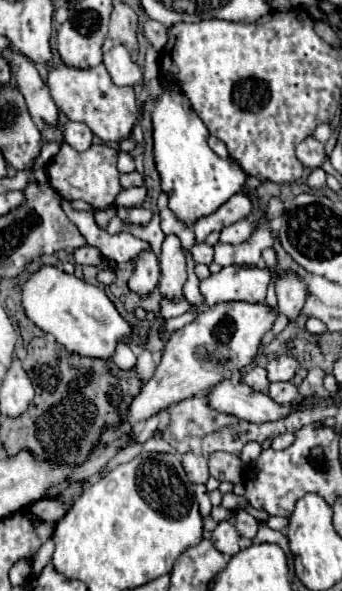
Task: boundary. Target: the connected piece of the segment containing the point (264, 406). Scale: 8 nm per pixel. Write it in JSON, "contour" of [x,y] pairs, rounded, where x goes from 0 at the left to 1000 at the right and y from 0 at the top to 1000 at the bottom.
{"contour":[[[670,643],[629,650],[611,660],[605,677],[611,677],[611,687],[635,697],[681,701],[705,711],[728,711],[728,714],[751,714],[751,717],[827,707],[851,694],[868,690],[857,684],[845,684],[845,687],[804,684],[781,667],[740,663],[716,646],[675,650]]]}

